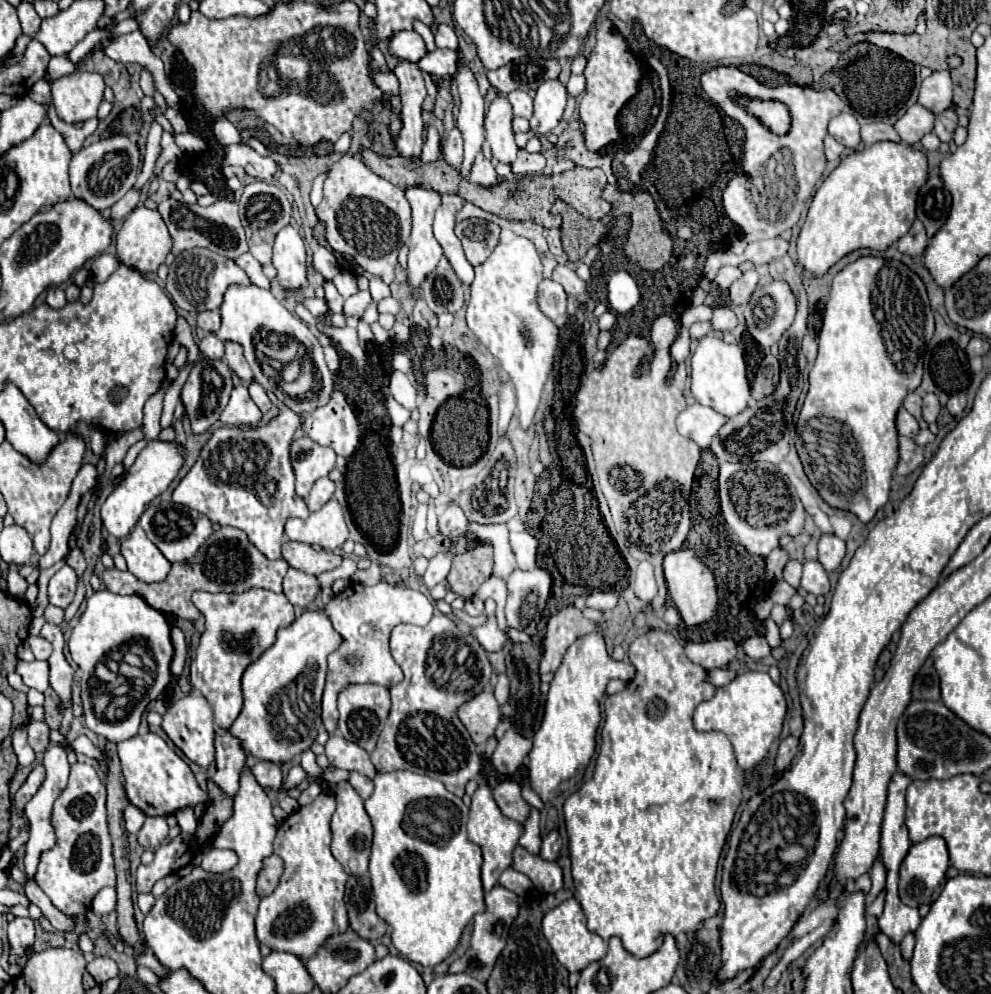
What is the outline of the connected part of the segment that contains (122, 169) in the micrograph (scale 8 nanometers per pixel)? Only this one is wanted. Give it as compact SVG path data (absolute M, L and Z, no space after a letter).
M111 136L105 140L99 140L95 144L89 144L81 148L71 164L69 164L69 178L73 196L81 198L89 206L93 206L99 212L105 212L111 208L121 196L125 196L137 178L137 166L139 166L139 148L129 136Z

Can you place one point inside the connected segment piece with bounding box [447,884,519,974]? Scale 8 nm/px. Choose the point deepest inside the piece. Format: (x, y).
(490, 928)

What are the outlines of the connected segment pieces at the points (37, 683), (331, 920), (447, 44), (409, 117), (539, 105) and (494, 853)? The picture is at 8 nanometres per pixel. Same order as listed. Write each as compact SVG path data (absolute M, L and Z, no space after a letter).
M35 660L35 662L19 662L17 672L21 674L23 682L29 688L45 692L49 688L49 662Z
M321 792L309 806L301 806L293 812L277 830L275 854L283 858L285 872L279 888L261 900L255 918L257 940L267 944L271 950L309 958L327 936L349 928L343 902L347 874L331 854L329 822L333 812L335 798Z
M437 24L435 30L433 30L433 34L435 34L435 44L437 44L437 48L457 50L459 44L457 44L457 36L455 36L455 32L453 32L451 26L447 26L447 24Z
M401 62L393 68L399 80L401 94L401 134L397 136L397 152L403 158L417 160L423 148L423 120L421 120L421 104L425 100L425 82L419 66L415 62Z
M557 78L553 82L543 82L537 88L535 96L535 114L529 120L531 130L539 136L549 134L561 120L567 106L567 90L565 84Z
M481 782L479 790L473 794L467 832L469 832L469 840L475 842L483 852L483 866L481 866L483 890L491 890L497 884L501 872L511 866L511 854L519 842L519 836L523 834L523 826L501 814L501 810L497 808L497 804L491 796L491 788L487 786L487 782Z

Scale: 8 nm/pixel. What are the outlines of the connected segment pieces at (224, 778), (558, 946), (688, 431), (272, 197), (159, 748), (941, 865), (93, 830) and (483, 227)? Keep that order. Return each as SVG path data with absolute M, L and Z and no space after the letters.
M219 730L215 734L215 762L217 772L213 774L213 782L225 790L229 796L235 796L239 786L239 772L249 758L249 752L229 734L229 730Z
M575 898L565 900L557 908L549 910L545 914L545 918L543 918L543 928L541 930L543 930L545 938L547 938L553 954L557 956L561 966L565 966L569 972L581 972L591 962L597 962L607 954L607 942L601 936L587 930L585 914L581 910L581 904Z
M699 404L689 406L687 410L683 410L677 418L677 428L679 434L691 438L693 442L697 442L697 446L701 450L709 450L709 442L713 442L713 438L717 436L717 430L721 430L721 426L725 424L725 416L715 412L713 408L703 408Z
M261 180L247 184L245 190L243 190L243 196L239 200L239 216L241 216L243 228L247 232L249 252L255 256L257 262L271 264L273 240L275 240L277 232L291 222L291 204L289 204L285 192L279 186L267 184L267 182L261 182Z
M147 732L143 736L137 734L125 742L119 742L117 748L127 798L147 816L169 816L185 806L203 804L207 800L207 794L195 782L191 768L167 746L167 742L161 736L153 732Z
M929 836L909 848L899 868L899 898L907 906L927 904L949 866L947 844L941 836Z
M77 762L71 766L69 784L53 806L53 828L57 832L57 844L41 856L35 882L65 916L85 918L85 914L91 912L95 894L105 886L115 886L113 848L105 810L105 784L91 764Z
M467 218L455 224L455 234L463 244L465 256L473 266L485 262L499 242L499 226L479 218Z

